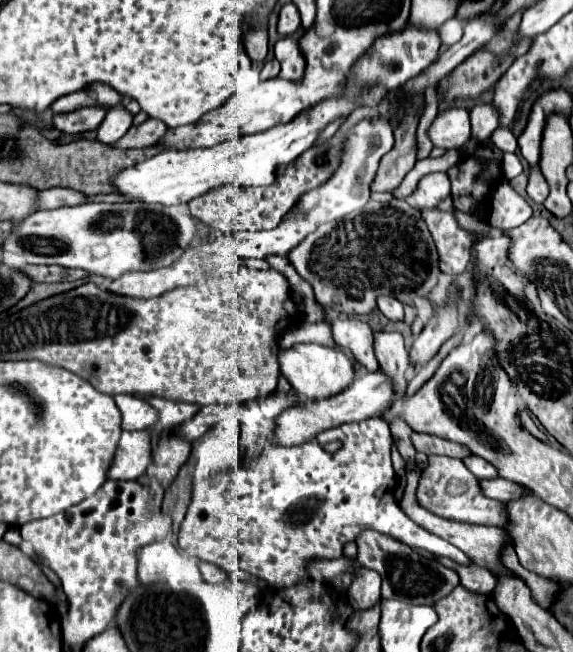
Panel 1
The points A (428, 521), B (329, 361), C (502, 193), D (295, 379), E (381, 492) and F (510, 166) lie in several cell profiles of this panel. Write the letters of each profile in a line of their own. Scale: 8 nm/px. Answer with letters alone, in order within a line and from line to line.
A
B D
C
E
F

